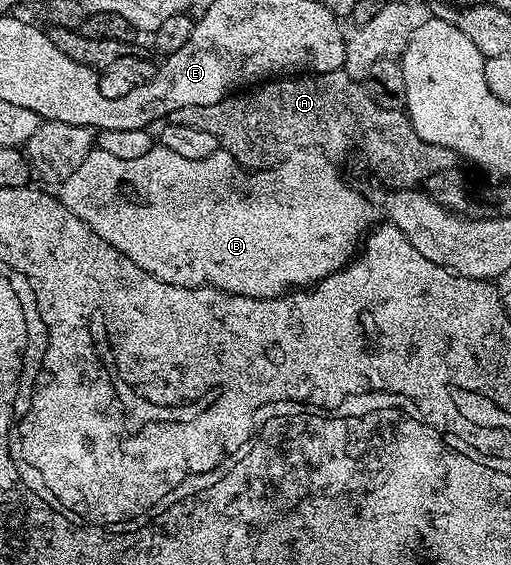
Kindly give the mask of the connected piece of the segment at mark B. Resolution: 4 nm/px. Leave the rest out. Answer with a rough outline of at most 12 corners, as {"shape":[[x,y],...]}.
{"shape":[[91,150],[60,184],[177,287],[274,299],[355,258],[374,211],[320,151]]}

